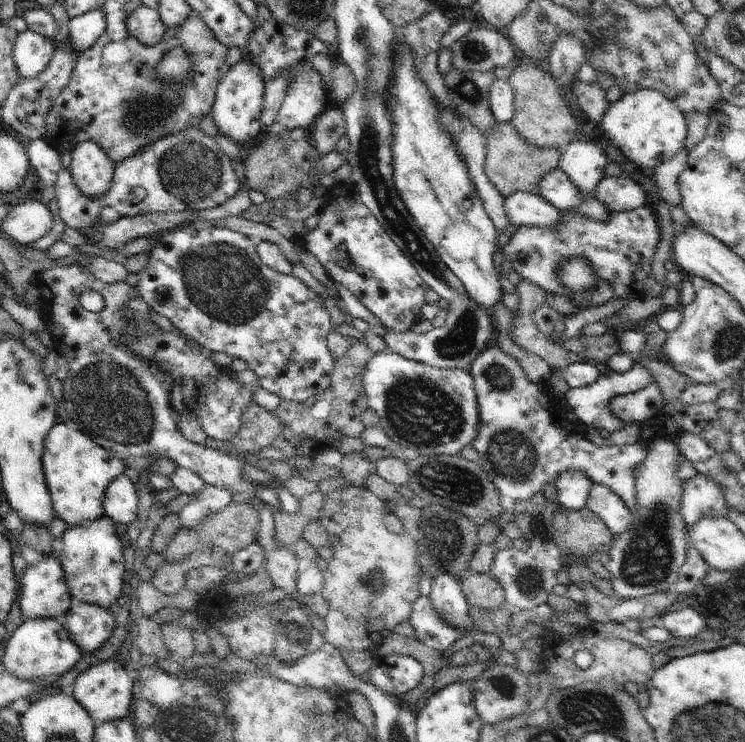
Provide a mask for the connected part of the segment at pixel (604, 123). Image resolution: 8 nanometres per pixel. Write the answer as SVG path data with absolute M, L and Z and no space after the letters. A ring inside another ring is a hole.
M640 89L613 102L599 122L602 134L639 168L653 172L684 149L688 134L686 115L658 90Z

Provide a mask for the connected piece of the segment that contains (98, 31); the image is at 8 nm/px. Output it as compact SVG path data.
M102 8L90 10L82 16L69 20L66 24L69 28L69 36L72 38L72 46L78 52L88 50L96 39L106 30L106 21Z

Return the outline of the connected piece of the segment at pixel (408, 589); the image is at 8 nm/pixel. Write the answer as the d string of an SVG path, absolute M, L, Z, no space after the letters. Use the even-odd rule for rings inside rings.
M344 485L324 496L318 520L326 530L326 542L333 556L327 560L323 571L324 586L320 593L329 608L324 617L326 630L321 635L324 642L338 650L377 650L383 640L394 633L396 626L411 622L416 599L421 596L418 540L414 534L397 535L388 530L384 516L390 512L388 501L381 500L366 486Z

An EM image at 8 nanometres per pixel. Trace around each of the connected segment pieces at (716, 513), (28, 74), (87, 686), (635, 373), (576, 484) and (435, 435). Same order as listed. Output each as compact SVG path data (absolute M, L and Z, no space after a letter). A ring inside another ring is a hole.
M696 474L693 478L682 482L684 494L680 502L680 514L684 518L684 532L690 534L692 526L700 522L700 518L727 518L729 506L727 499L718 484L704 476Z
M26 30L19 33L13 48L13 59L18 69L20 80L28 80L40 76L40 73L50 64L55 51L55 41Z
M114 658L100 662L92 668L88 668L84 674L80 674L76 678L73 691L70 693L80 706L84 706L84 710L88 712L88 716L92 718L94 726L102 726L104 722L112 722L118 718L129 717L128 709L132 704L135 691L137 691L136 681L128 675L126 669L122 668L120 662Z
M635 362L634 366L628 372L618 373L609 367L604 373L598 372L597 378L592 384L583 386L582 388L573 388L568 390L564 400L568 403L568 408L576 414L578 419L587 426L598 428L598 430L607 430L610 433L621 430L626 426L624 421L616 418L610 412L610 401L619 395L629 395L637 393L639 390L646 388L648 384L652 384L654 377L644 365Z
M582 470L564 472L555 482L556 500L568 510L582 510L590 496L592 484L594 482Z
M394 351L378 352L366 366L364 392L368 406L380 416L379 426L388 434L396 447L416 448L420 455L460 455L460 451L474 442L480 430L474 377L469 371L436 368L409 360Z

